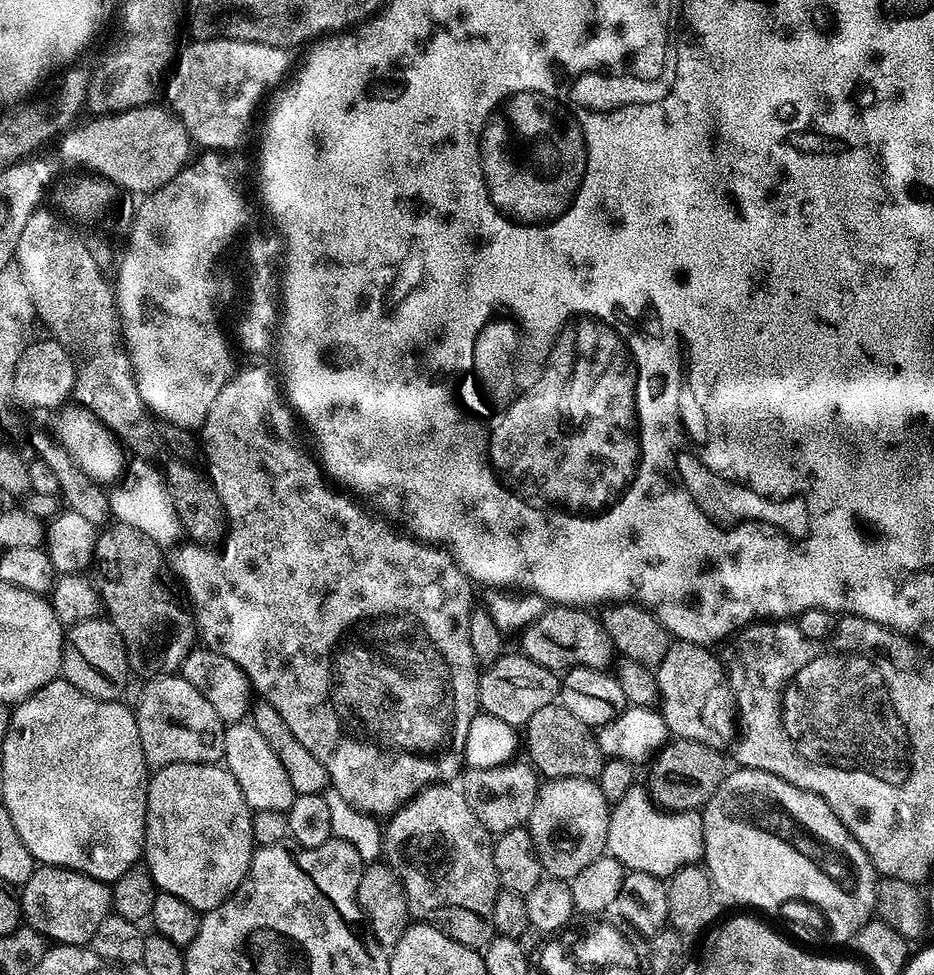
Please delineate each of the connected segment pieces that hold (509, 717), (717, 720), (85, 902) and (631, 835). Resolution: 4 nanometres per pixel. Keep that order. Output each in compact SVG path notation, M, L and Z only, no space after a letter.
M505 654L498 662L487 665L480 672L479 707L494 718L502 718L502 722L513 726L523 726L530 722L530 717L542 706L557 703L560 695L561 677L551 672L546 666L538 666L528 656Z
M676 640L669 643L666 658L662 658L655 674L660 687L659 703L669 733L682 740L702 742L724 750L737 735L738 709L731 687L726 683L725 665L712 652L715 651L711 647Z
M52 864L36 867L34 874L30 874L28 881L22 885L18 899L23 923L44 936L45 941L56 944L87 945L94 938L94 930L98 930L98 926L102 926L104 919L112 912L112 890L105 881L95 880L69 868L55 868Z
M647 787L626 790L626 798L611 805L608 814L607 855L623 864L628 872L654 874L661 878L673 876L688 864L699 865L704 854L704 817L696 810L665 810L648 794Z

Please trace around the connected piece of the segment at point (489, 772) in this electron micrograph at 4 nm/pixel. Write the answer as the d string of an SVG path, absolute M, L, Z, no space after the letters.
M509 762L493 768L468 768L459 781L459 791L466 798L466 806L474 810L474 818L486 826L486 830L493 834L509 832L515 828L523 828L530 818L530 810L536 801L538 787L538 773L531 763L516 764Z

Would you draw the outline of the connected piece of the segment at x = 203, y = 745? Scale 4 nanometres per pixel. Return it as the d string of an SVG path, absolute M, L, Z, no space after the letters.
M158 674L153 680L147 681L140 695L140 701L134 706L138 722L138 738L142 738L144 760L153 769L164 768L174 762L190 762L191 764L220 764L224 758L224 721L214 714L214 706L190 686L183 676Z

